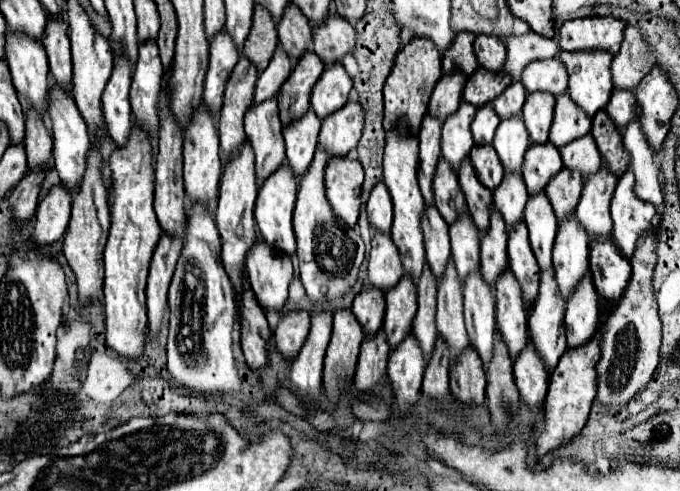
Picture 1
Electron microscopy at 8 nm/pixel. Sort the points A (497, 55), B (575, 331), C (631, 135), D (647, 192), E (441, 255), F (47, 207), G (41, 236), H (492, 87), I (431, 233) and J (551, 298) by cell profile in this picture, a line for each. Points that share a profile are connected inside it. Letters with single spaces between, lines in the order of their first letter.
A
B
C D
E I
F G
H
J

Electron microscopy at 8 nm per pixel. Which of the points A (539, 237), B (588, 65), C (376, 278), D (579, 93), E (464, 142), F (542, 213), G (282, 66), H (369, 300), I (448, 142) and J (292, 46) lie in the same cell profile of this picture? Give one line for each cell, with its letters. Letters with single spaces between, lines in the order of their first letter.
A F
B D
C
E I
G
H
J

